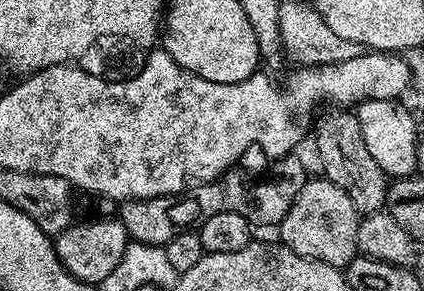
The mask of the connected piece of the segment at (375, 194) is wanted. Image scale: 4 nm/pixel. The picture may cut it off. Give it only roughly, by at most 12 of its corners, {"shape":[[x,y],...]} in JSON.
{"shape":[[351,110],[315,124],[322,175],[361,214],[384,211],[388,176]]}

